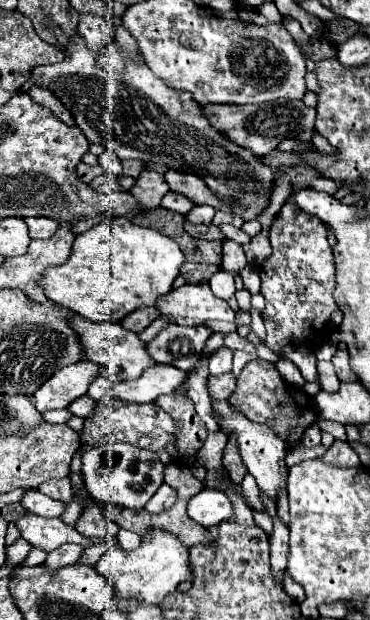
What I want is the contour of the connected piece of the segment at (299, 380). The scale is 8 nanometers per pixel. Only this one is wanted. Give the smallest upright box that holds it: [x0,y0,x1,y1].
[275,359,305,385]

